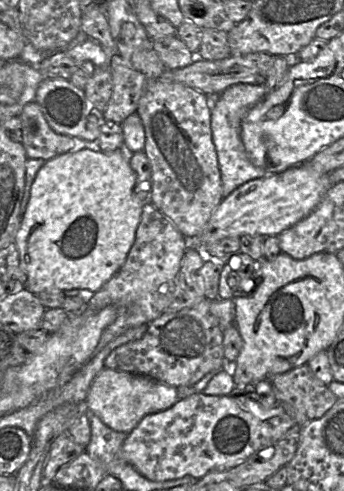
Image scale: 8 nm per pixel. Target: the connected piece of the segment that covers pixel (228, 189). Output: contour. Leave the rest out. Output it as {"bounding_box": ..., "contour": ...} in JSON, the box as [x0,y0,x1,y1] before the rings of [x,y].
{"bounding_box":[211,81,266,198],"contour":[[[266,81],[255,85],[234,84],[225,89],[216,98],[211,114],[211,129],[222,180],[222,194],[226,198],[244,183],[266,176],[266,171],[254,165],[248,158],[241,139],[242,121],[248,111],[266,97]]]}

